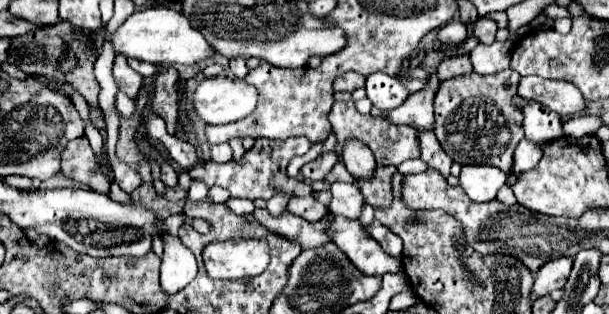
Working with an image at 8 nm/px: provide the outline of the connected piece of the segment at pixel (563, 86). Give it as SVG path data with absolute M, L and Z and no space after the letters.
M522 77L518 95L546 105L564 119L584 115L584 103L586 103L584 95L578 91L576 85L562 79Z

